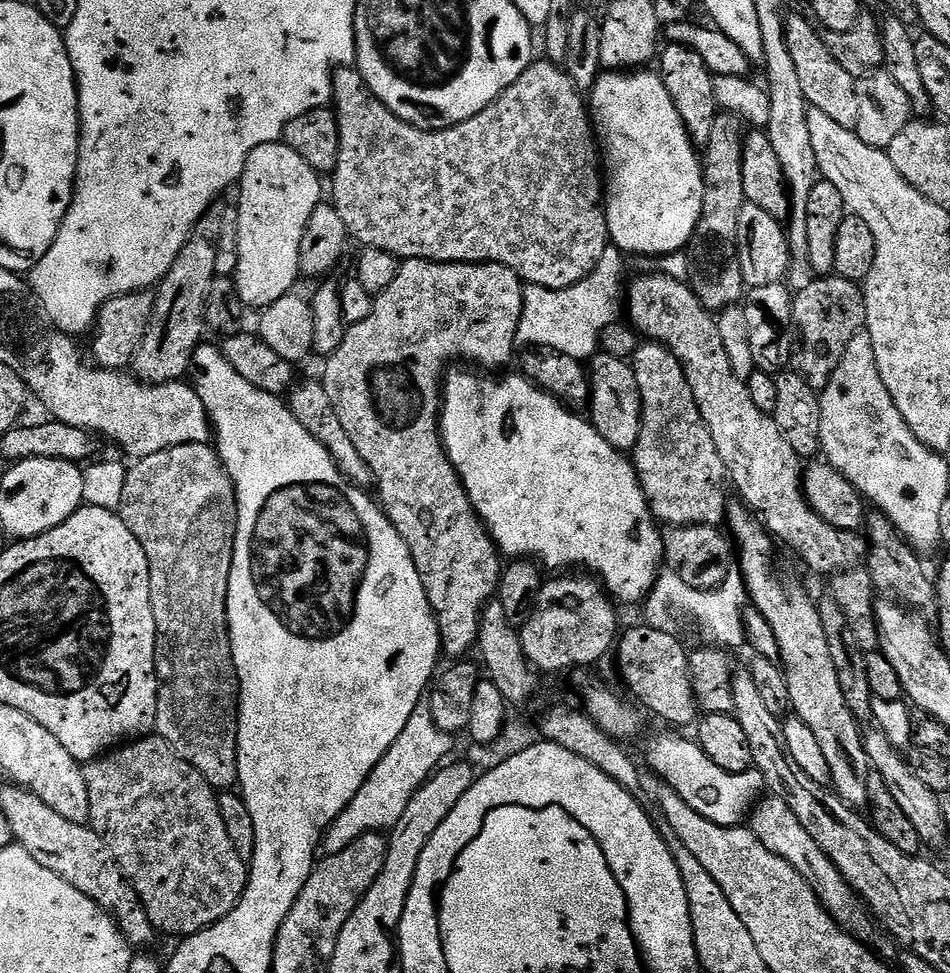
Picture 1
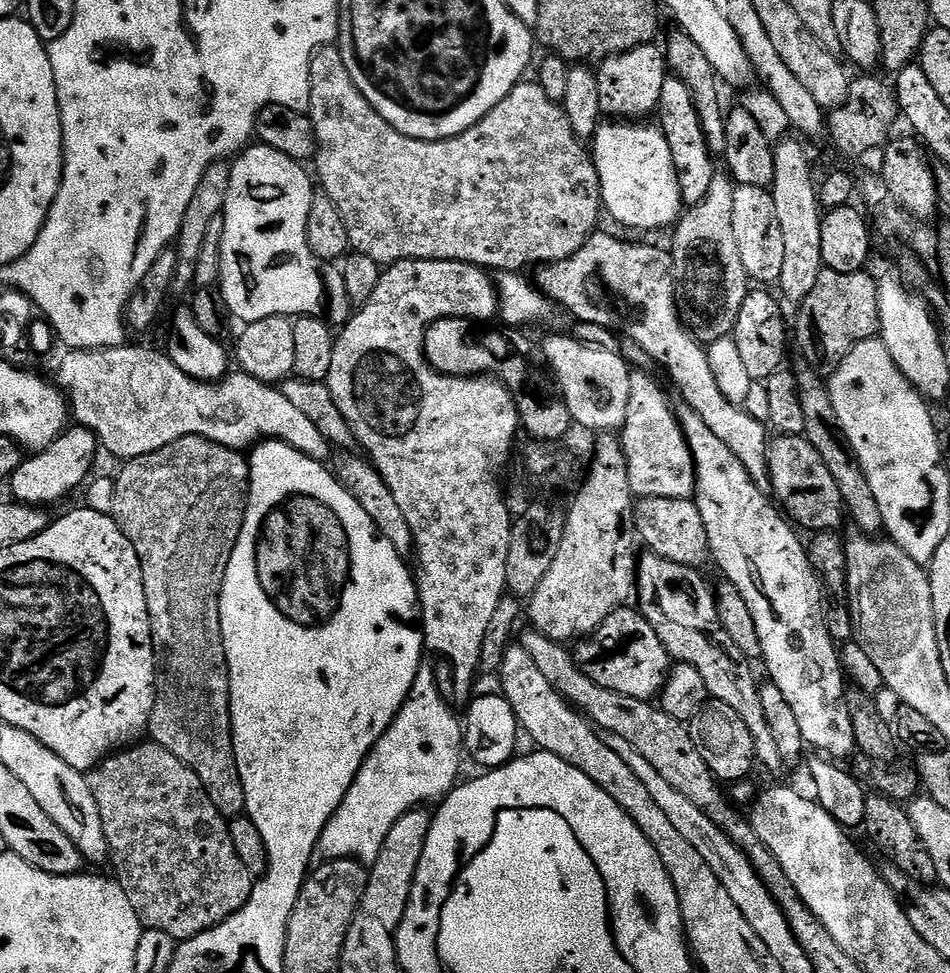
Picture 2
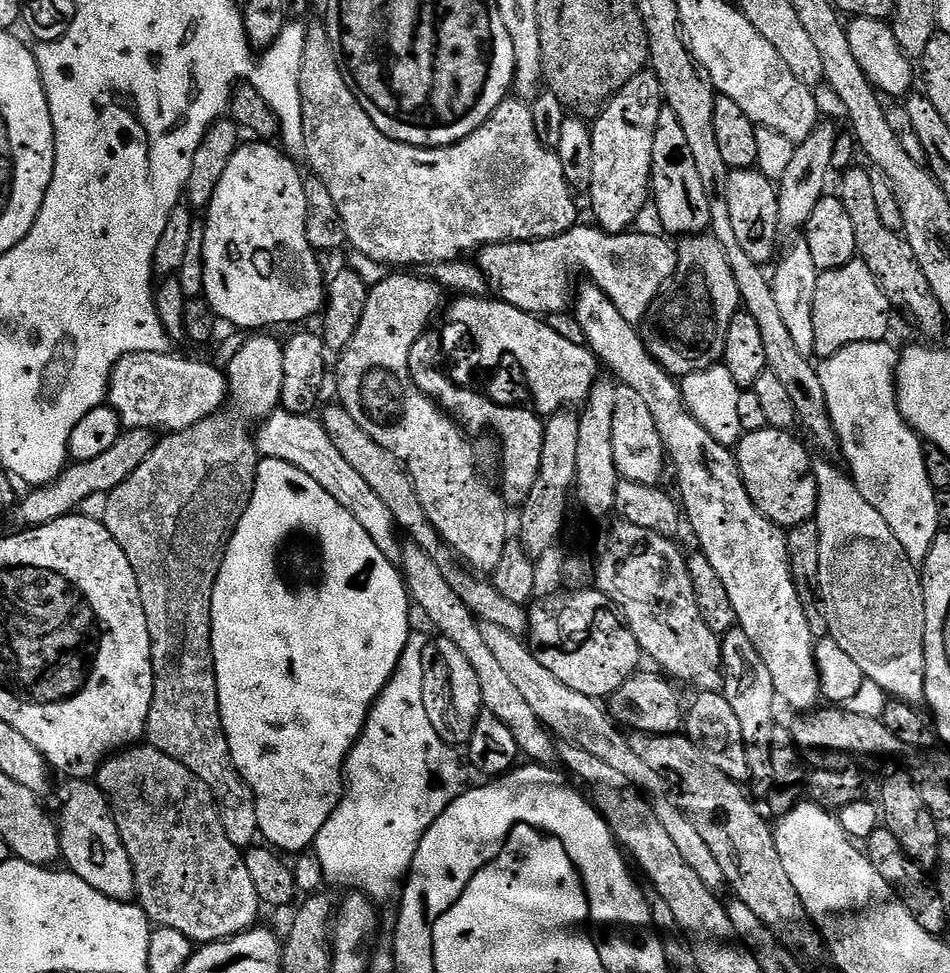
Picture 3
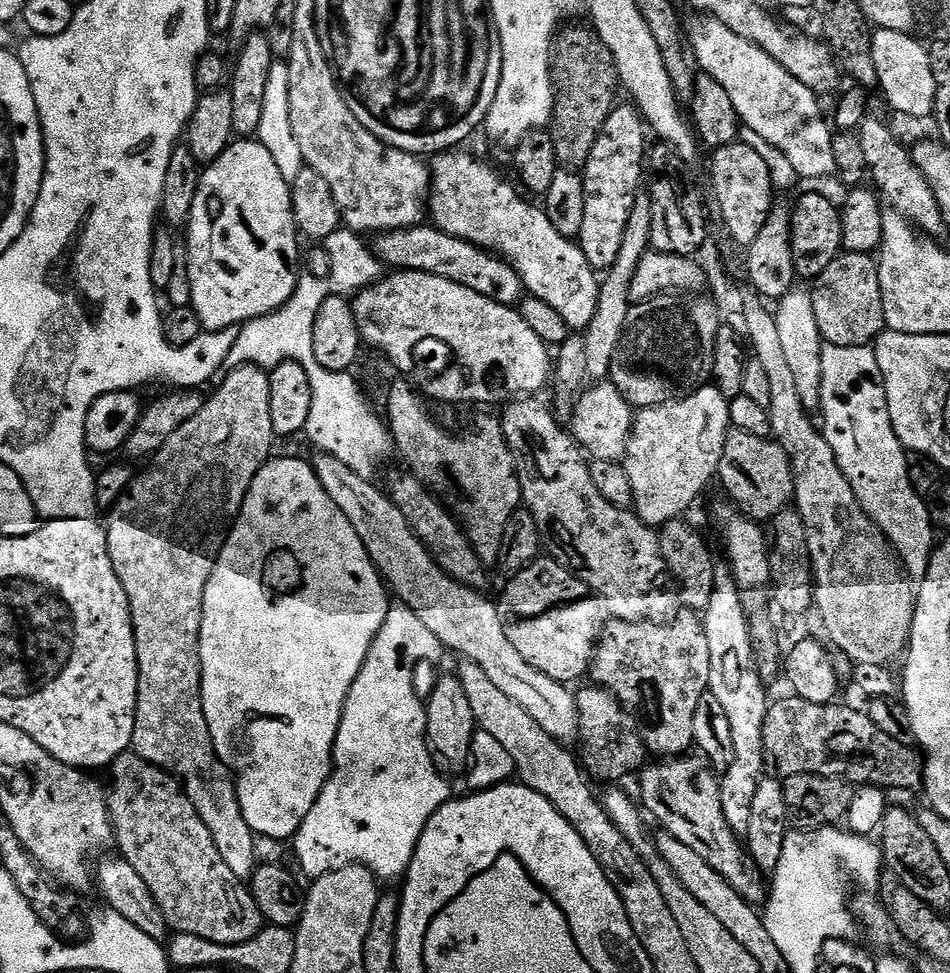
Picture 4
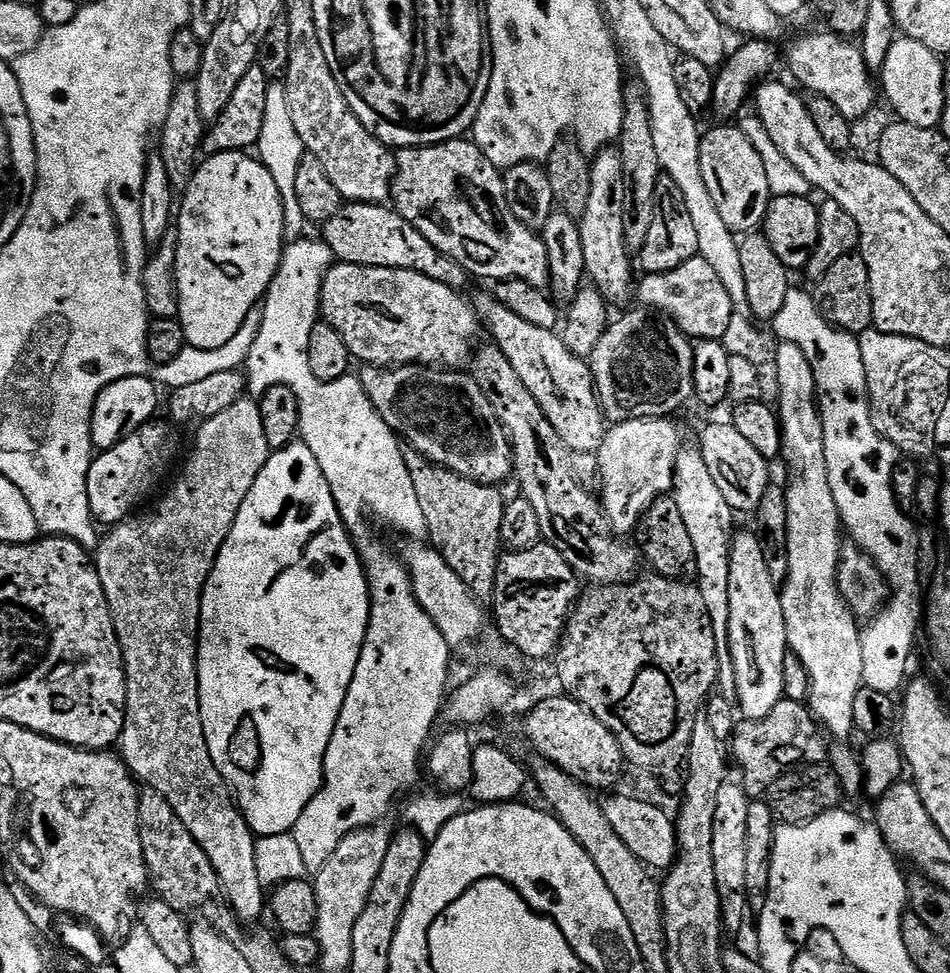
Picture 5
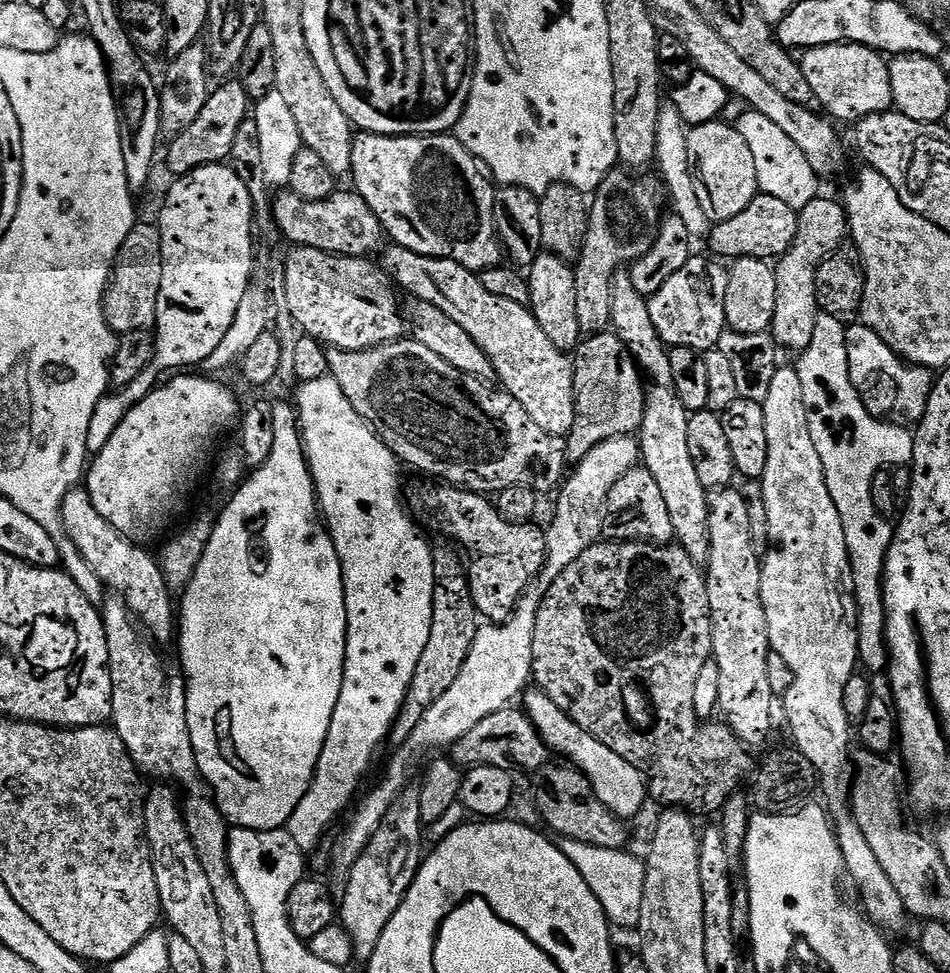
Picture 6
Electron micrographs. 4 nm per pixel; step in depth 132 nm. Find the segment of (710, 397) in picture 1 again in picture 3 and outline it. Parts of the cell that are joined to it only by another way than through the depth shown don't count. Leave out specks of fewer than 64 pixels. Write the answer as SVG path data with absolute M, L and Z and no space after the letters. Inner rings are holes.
M577 226L548 240L507 240L501 244L488 244L480 249L474 263L486 278L488 291L495 299L504 300L518 310L541 318L550 317L556 312L569 311L574 300L572 272L585 272L588 275L585 277L591 283L597 284L606 294L606 298L614 302L614 306L618 306L622 318L639 325L648 315L656 297L672 279L676 269L676 248L673 241L663 235L651 236L648 232L636 232L637 230L610 233L599 226L591 227Z

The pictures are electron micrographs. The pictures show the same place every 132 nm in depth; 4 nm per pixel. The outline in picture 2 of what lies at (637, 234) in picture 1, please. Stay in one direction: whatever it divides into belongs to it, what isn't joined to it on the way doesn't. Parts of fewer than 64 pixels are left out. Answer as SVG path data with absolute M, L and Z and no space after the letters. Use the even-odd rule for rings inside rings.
M604 122L596 129L596 135L590 141L590 155L596 163L596 173L600 183L600 203L603 211L608 212L624 228L637 228L640 232L652 232L655 228L671 229L682 215L682 201L678 190L678 178L674 174L674 160L670 154L670 146L666 146L666 138L660 133L659 127L648 125L648 122Z

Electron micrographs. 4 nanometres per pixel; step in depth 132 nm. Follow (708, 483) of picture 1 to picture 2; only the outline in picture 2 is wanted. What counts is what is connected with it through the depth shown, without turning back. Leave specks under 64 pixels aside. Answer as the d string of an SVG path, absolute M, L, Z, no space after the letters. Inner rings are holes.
M644 370L633 371L630 378L630 406L618 439L626 454L630 486L637 497L693 499L696 491L696 464L688 449L674 404L668 401L660 384Z

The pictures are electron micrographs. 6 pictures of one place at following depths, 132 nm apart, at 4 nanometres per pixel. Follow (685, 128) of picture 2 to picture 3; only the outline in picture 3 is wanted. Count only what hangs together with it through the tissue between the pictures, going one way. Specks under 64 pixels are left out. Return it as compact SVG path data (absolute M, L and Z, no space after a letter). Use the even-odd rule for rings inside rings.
M667 106L661 107L658 126L654 130L650 196L654 204L656 200L656 216L669 237L683 238L704 234L711 229L710 198L706 198L706 189L702 186L702 178L698 174L682 125L678 118L674 118L674 110Z

